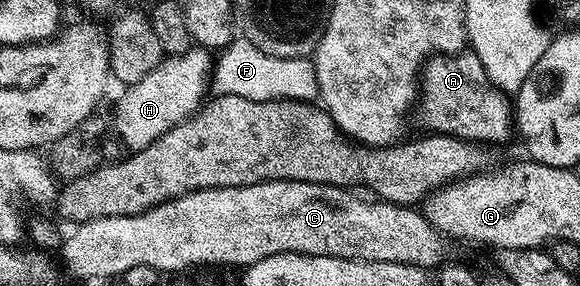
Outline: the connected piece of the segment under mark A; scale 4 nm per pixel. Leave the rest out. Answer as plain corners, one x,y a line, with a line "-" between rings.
470,51
454,55
440,55
430,58
421,70
421,96
417,101
419,121
428,134
446,133
448,137
457,137
461,141
473,141
480,145
495,147
498,141
513,133
513,105
508,94
492,86
481,59

